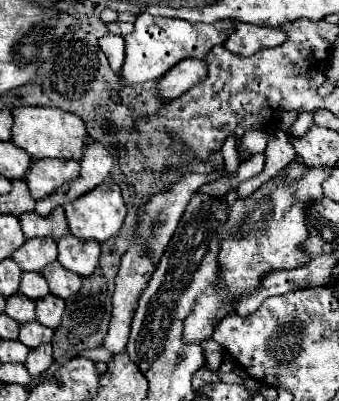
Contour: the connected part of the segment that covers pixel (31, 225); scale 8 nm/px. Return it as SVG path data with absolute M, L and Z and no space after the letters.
M55 207L51 211L51 215L47 215L47 217L41 217L35 211L23 213L23 215L19 215L19 223L21 223L21 229L23 229L27 239L31 239L31 237L53 237L55 241L59 241L63 235L69 233L63 207Z

